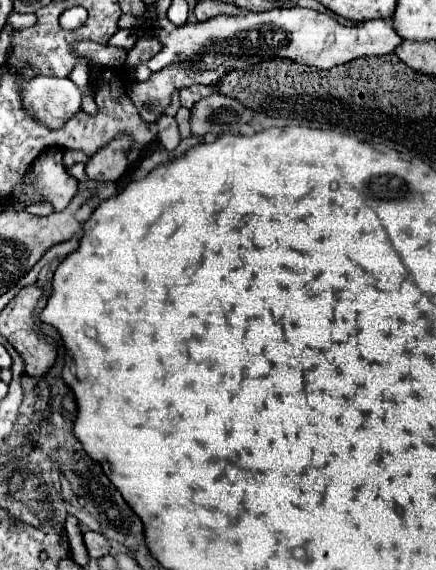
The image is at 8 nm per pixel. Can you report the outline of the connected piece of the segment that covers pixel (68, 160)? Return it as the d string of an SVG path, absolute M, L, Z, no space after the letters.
M65 150L63 155L63 162L67 168L78 162L87 163L88 159L82 151Z

